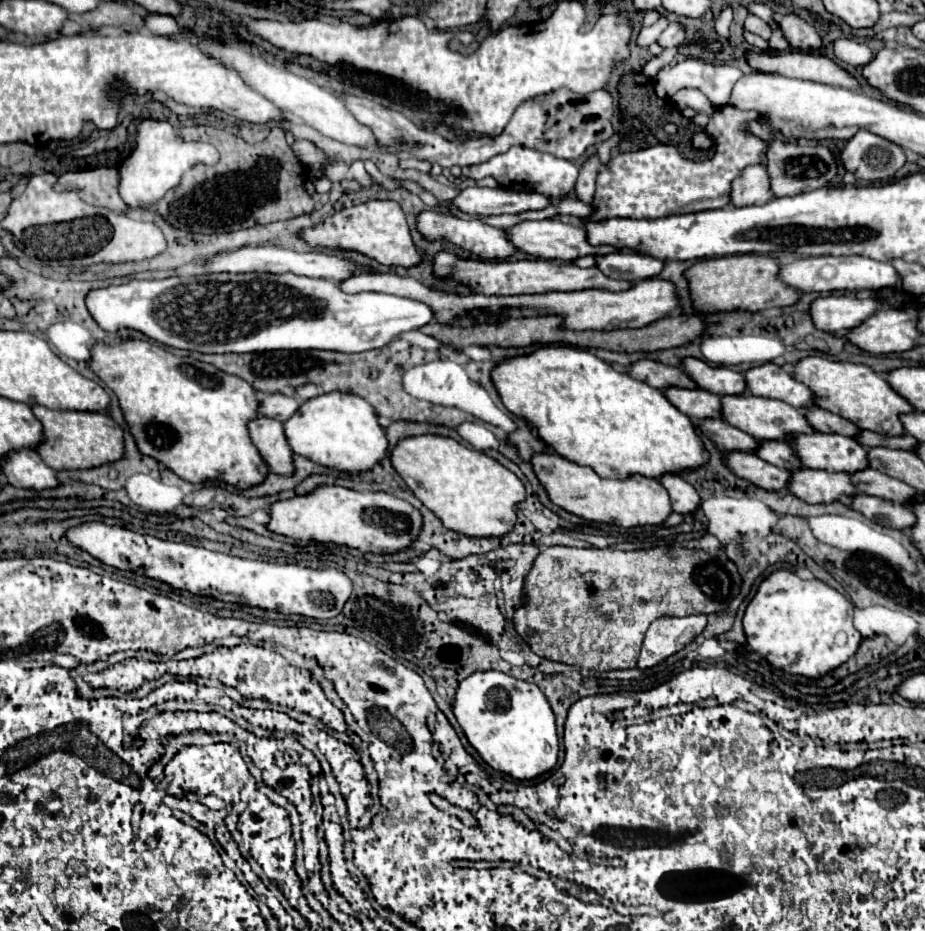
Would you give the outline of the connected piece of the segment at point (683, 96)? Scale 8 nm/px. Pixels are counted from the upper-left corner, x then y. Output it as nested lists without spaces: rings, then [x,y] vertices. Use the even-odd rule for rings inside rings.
[[[680,89],[672,101],[676,103],[678,109],[686,109],[686,107],[692,107],[694,111],[702,111],[702,113],[708,113],[712,115],[716,111],[716,105],[712,105],[698,89]]]

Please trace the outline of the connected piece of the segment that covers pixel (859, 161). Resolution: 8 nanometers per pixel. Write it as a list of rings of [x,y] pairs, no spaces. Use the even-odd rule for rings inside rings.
[[[858,131],[842,149],[840,159],[858,179],[886,181],[906,163],[906,153],[892,141],[868,131]]]

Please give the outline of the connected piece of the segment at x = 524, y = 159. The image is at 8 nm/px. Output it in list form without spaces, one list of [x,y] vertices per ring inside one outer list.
[[[516,145],[516,147],[508,149],[506,153],[494,155],[486,163],[464,167],[462,173],[470,179],[494,177],[500,185],[526,185],[530,191],[542,193],[550,199],[560,199],[560,197],[566,197],[574,189],[574,183],[578,177],[578,167],[574,163],[570,163],[568,159],[560,159],[556,155],[550,155],[550,153],[540,153],[536,149]]]

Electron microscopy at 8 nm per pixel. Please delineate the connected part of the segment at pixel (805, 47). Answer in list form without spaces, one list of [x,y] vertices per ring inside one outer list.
[[[786,15],[780,19],[780,27],[790,43],[792,49],[798,49],[798,51],[812,51],[812,49],[818,49],[822,45],[822,39],[820,35],[816,33],[814,25],[804,21],[802,17],[798,15]]]

